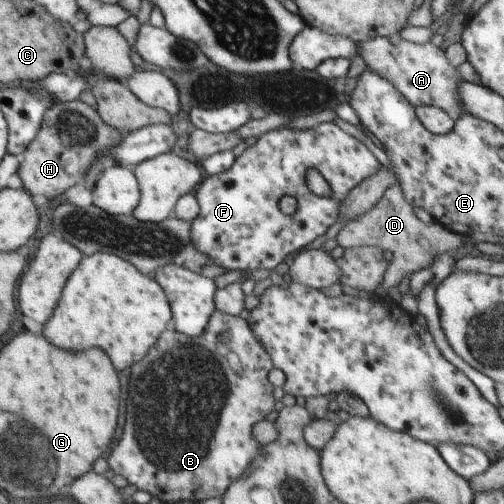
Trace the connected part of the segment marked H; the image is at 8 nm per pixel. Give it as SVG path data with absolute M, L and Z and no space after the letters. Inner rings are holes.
M75 99L69 103L54 103L45 113L41 120L39 133L32 139L32 142L26 147L22 156L19 156L20 162L17 170L20 180L22 180L23 188L32 196L46 196L46 198L54 198L63 194L67 188L82 183L86 175L86 170L98 156L106 155L115 147L120 140L120 131L108 126L99 115L88 104ZM68 110L78 110L78 114L82 114L88 122L92 122L96 126L96 130L102 134L102 142L86 142L86 144L64 144L60 140L60 128L58 128L58 120L62 112Z

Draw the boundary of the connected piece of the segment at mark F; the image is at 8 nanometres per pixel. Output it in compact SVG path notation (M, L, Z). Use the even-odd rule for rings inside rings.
M322 123L318 126L305 129L293 129L290 127L280 127L279 129L268 131L262 136L259 136L255 141L249 143L247 149L229 166L228 170L224 172L208 175L207 178L202 179L202 182L194 190L195 199L199 204L199 211L196 215L196 218L193 218L190 222L191 224L191 243L192 246L195 246L195 249L198 252L201 252L203 255L206 255L209 260L214 265L222 266L226 272L230 270L240 270L245 275L251 270L258 270L258 268L264 268L264 270L274 270L280 262L286 261L290 256L294 256L298 251L306 249L308 246L316 245L320 243L323 239L324 234L330 226L332 226L339 219L339 209L341 208L341 203L347 196L347 194L355 187L358 186L364 179L367 179L369 176L375 175L376 171L379 171L379 168L382 167L378 163L378 160L367 150L366 146L363 146L358 140L352 136L346 134L338 125L335 123ZM314 168L318 170L320 174L324 177L324 180L328 183L332 193L330 196L316 196L306 185L306 172ZM282 196L293 196L297 200L297 211L292 216L287 216L280 211L280 198Z

